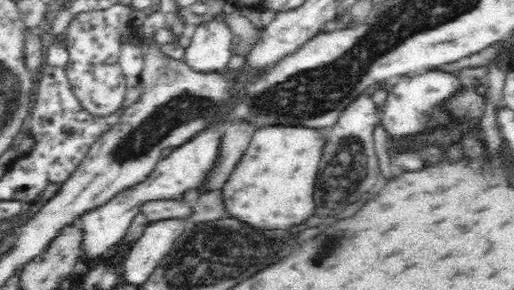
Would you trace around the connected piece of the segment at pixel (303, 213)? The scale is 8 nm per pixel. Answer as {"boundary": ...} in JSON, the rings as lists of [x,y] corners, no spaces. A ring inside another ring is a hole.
{"boundary":[[[270,124],[257,128],[246,152],[222,188],[229,216],[266,230],[284,230],[290,228],[290,224],[310,218],[316,206],[314,188],[325,142],[320,138],[318,128],[311,126]]]}

